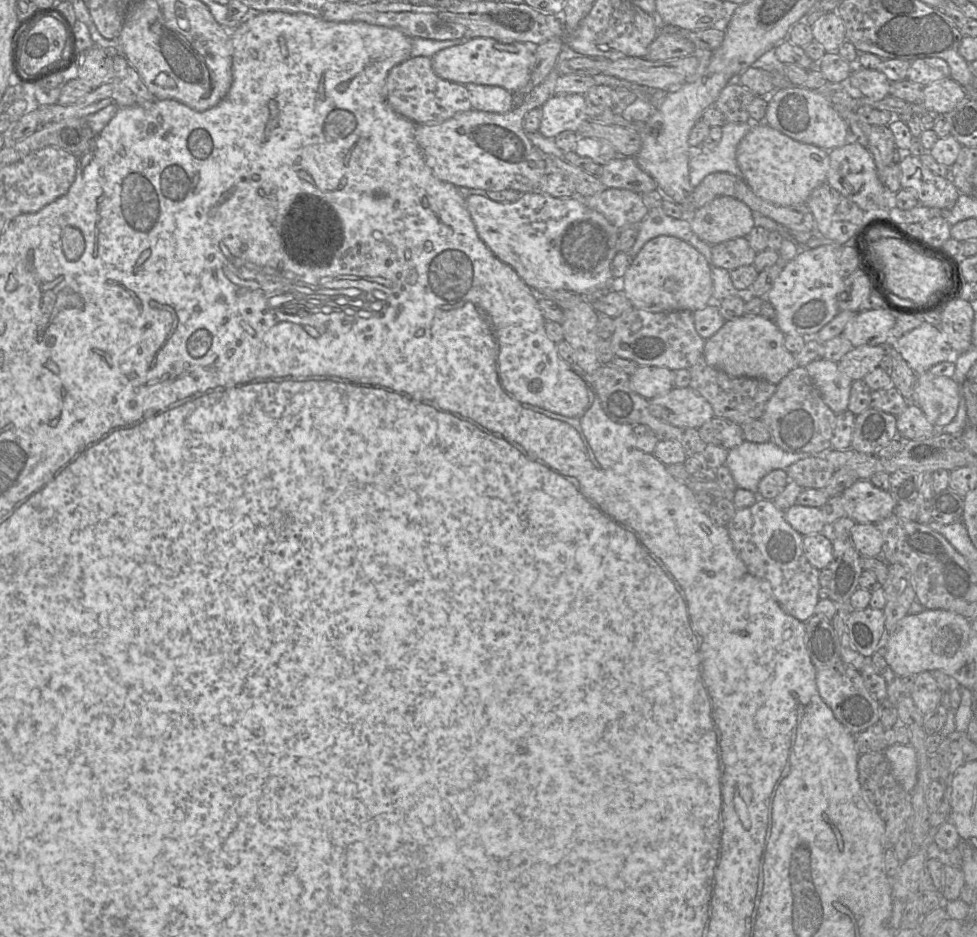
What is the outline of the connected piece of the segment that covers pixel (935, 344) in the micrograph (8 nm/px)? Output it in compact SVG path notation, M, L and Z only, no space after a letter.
M923 322L897 340L891 340L888 345L892 345L901 354L916 374L927 372L933 365L943 361L955 363L955 354L960 354L954 351L941 330L927 322Z

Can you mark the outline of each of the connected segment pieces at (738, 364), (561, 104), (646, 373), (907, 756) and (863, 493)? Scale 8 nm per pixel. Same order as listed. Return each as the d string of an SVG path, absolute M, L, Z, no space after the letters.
M760 314L742 315L726 321L713 336L705 340L703 356L709 366L725 372L729 376L763 379L778 385L797 366L794 355L784 346L784 336L774 321L767 320Z
M555 94L542 105L539 132L555 138L564 131L577 132L588 119L589 102L585 94Z
M639 366L630 376L633 390L648 401L674 388L675 372L666 367Z
M893 744L883 750L892 774L905 791L911 793L917 783L918 763L910 744Z
M857 480L842 494L845 515L856 522L856 524L877 524L894 513L896 501L889 493L875 487L870 480Z

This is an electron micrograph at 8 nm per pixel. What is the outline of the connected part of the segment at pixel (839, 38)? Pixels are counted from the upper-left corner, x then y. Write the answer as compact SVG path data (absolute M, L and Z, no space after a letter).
M836 12L824 13L811 29L814 40L821 44L826 52L838 52L846 40L844 22Z

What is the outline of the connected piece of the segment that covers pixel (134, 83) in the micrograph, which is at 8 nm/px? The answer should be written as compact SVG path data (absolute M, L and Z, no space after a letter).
M124 55L114 56L113 65L114 76L110 82L113 84L114 103L119 108L139 106L156 99Z

